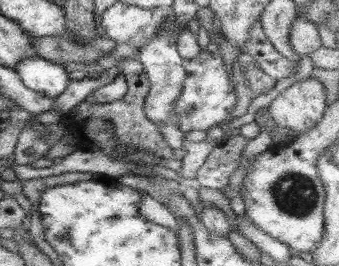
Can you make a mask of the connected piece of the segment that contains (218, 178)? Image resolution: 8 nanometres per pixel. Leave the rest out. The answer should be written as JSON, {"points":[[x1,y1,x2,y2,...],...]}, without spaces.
{"points":[[240,134,214,147,204,164,196,171,198,183,208,189,223,189,228,185,232,172,240,164,246,141]]}

